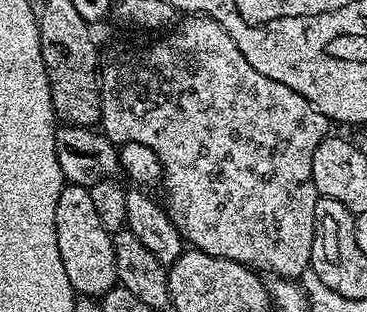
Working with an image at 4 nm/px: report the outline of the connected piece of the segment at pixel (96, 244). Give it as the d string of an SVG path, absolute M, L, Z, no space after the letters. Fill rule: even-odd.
M66 184L59 192L59 204L55 204L55 240L59 244L59 256L63 256L67 280L71 280L78 295L104 296L113 286L118 285L113 234L103 228L88 186Z

